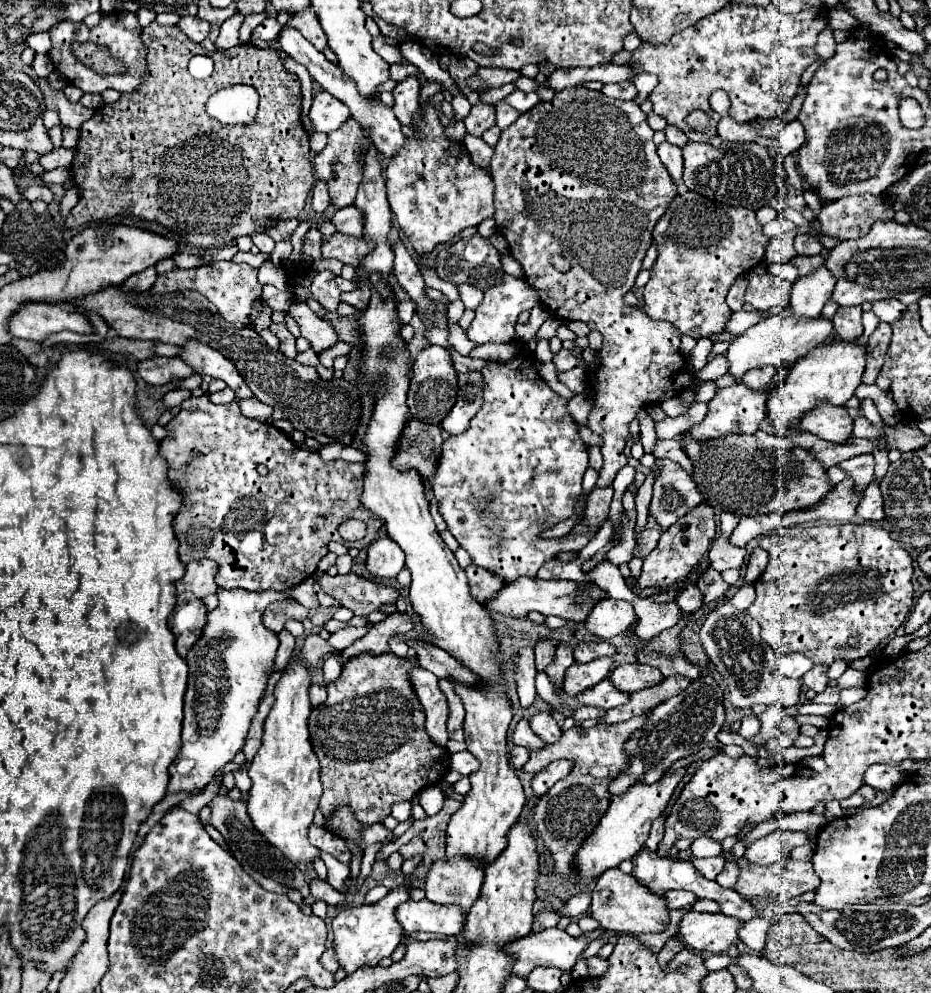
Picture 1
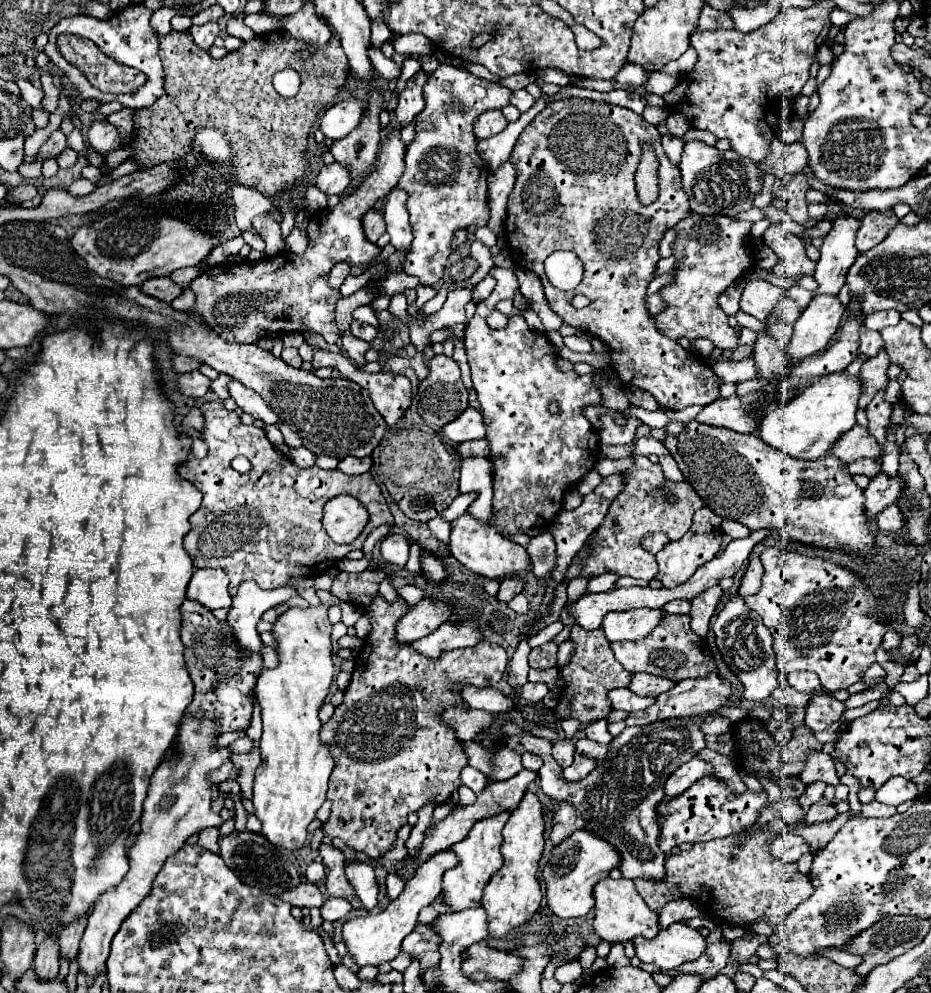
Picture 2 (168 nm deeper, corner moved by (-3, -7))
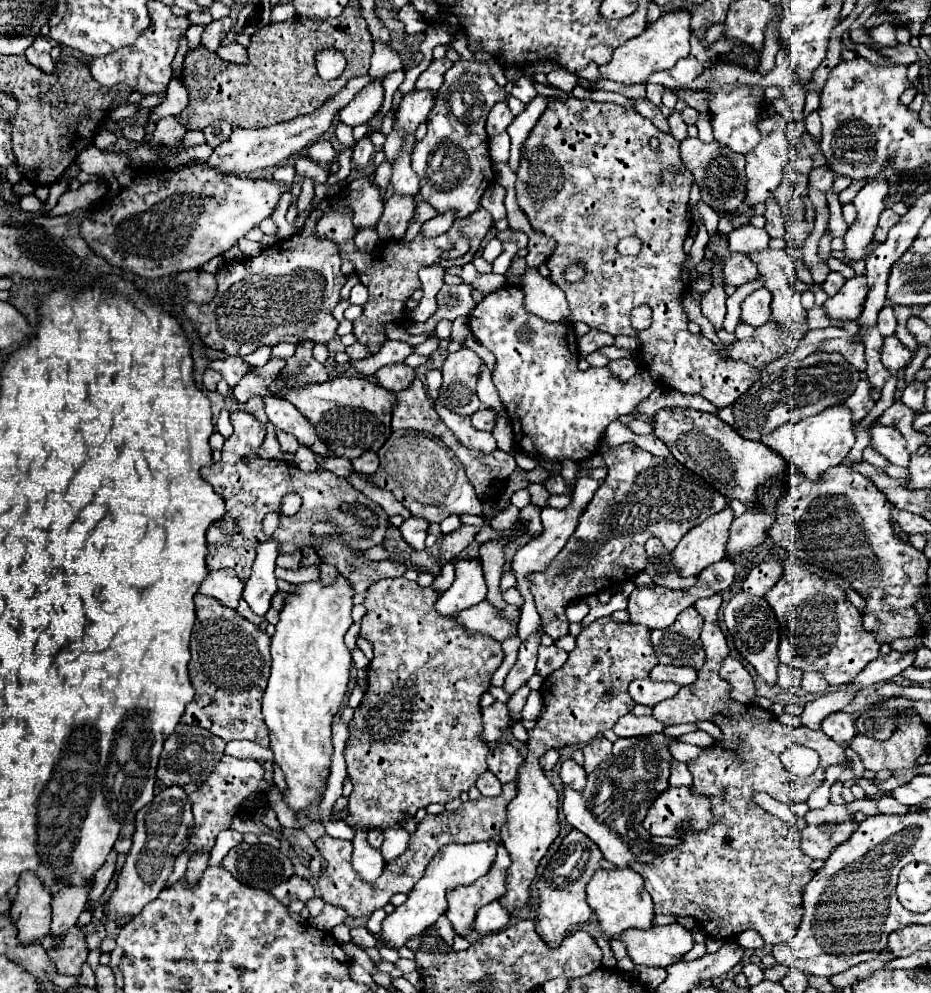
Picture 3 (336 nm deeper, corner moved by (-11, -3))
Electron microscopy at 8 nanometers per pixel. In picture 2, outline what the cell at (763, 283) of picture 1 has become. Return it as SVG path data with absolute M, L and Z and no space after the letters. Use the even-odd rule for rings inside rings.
M766 280L748 282L740 298L740 310L764 322L770 316L770 312L774 310L774 306L778 304L778 300L782 298L782 294L784 292L778 286Z

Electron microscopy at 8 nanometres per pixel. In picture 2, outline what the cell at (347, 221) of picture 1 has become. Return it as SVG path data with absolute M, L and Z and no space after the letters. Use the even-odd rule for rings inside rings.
M370 210L366 216L364 216L364 232L366 232L366 238L370 242L376 242L384 232L386 232L386 226L384 226L384 214L382 210Z

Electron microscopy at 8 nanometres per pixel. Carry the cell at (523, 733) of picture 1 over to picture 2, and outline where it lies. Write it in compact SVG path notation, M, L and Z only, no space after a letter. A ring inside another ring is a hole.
M524 752L522 754L522 766L526 770L532 770L532 772L538 772L540 766L542 766L542 758L536 756L536 754L530 754L530 752Z

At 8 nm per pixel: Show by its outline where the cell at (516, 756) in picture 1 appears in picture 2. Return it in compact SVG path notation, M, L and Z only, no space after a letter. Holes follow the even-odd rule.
M464 742L464 750L470 758L470 766L484 772L494 782L508 780L522 770L520 754L504 744L496 746L496 750L484 750L480 742Z

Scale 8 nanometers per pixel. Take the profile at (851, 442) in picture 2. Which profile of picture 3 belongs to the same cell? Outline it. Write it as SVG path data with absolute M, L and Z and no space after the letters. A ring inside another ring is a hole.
M874 424L870 428L870 436L872 436L872 448L876 452L880 452L890 464L896 466L906 466L910 452L906 450L906 440L900 434L900 430L890 428L890 426L882 426L882 424Z

